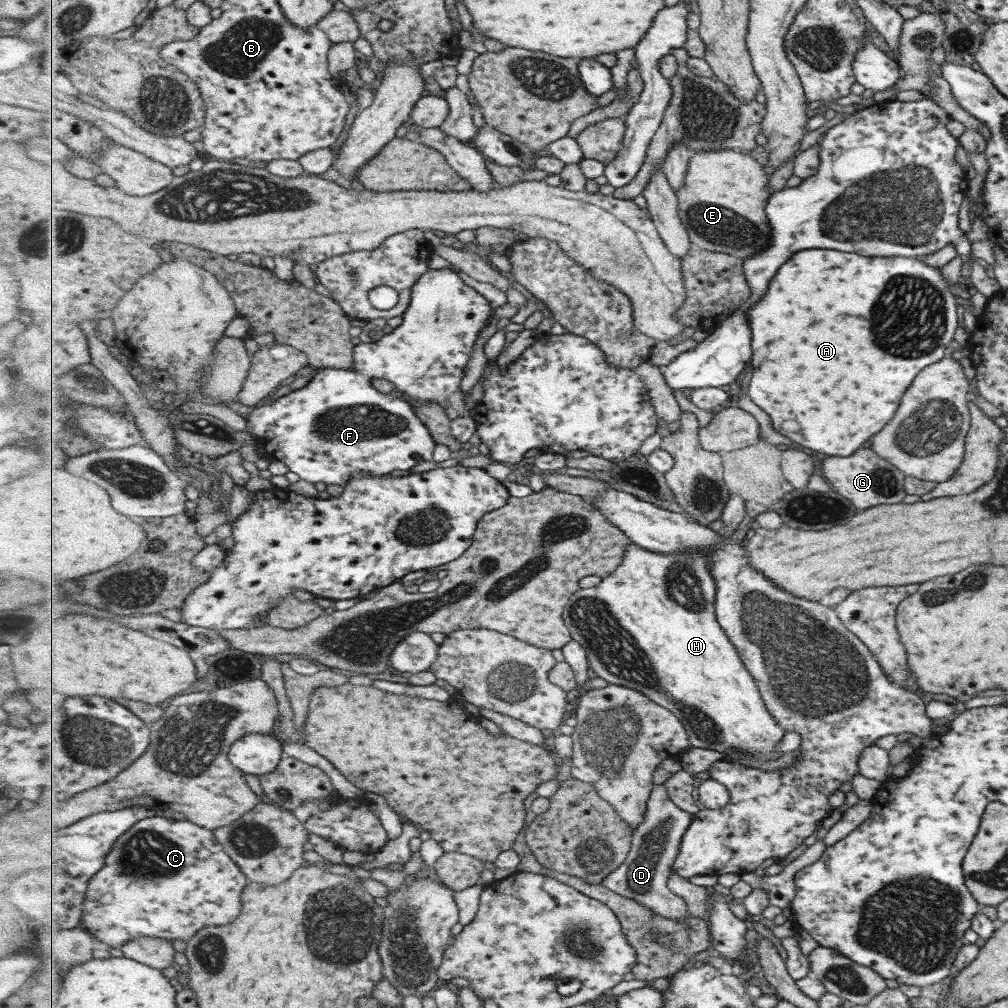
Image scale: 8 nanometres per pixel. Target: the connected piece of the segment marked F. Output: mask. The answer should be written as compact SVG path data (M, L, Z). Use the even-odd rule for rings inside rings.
M451 268L429 270L412 288L412 302L402 316L402 323L376 343L360 343L355 348L353 368L318 369L304 386L277 400L250 409L246 415L246 429L256 440L256 447L263 449L270 458L282 461L292 473L303 481L323 482L345 486L362 474L390 475L395 470L410 471L421 460L434 460L437 442L432 432L417 414L414 402L395 394L382 393L371 384L372 378L384 378L395 383L407 396L425 401L437 401L443 408L455 408L460 416L475 416L475 410L465 408L461 395L461 378L471 360L473 346L479 332L489 320L492 305L465 284Z

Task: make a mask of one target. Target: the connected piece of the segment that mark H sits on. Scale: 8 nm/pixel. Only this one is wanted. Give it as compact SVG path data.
M631 544L625 550L625 558L623 564L617 570L613 570L609 576L603 577L597 586L589 589L581 589L572 596L571 602L565 607L564 619L565 624L572 631L572 637L585 649L587 662L589 664L590 673L603 678L611 684L619 684L620 686L637 690L650 700L656 701L657 704L667 708L670 712L676 714L681 722L688 729L688 734L694 748L705 748L706 750L715 750L721 753L727 753L731 749L743 749L747 755L753 755L755 760L763 760L763 762L773 762L779 760L783 756L783 752L779 750L779 744L783 740L783 736L787 734L785 728L779 725L774 719L773 714L767 709L764 696L755 681L755 677L745 667L744 660L741 659L740 652L737 651L736 645L729 639L728 633L721 627L721 623L717 620L716 598L717 598L717 580L713 576L713 566L709 562L709 552L681 552L681 554L661 554L661 552L651 552L647 548L641 548L637 544Z

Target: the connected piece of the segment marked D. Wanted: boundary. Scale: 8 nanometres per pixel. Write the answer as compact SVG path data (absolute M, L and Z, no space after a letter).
M655 783L648 800L648 811L645 812L644 823L635 830L632 850L629 851L628 858L616 871L605 878L603 885L621 896L627 896L651 908L653 912L657 912L659 916L665 916L667 920L677 920L677 922L689 920L692 914L690 905L683 897L675 894L668 884L671 875L675 872L676 860L680 854L679 844L683 842L683 834L687 832L693 820L692 813L674 804L665 783Z

